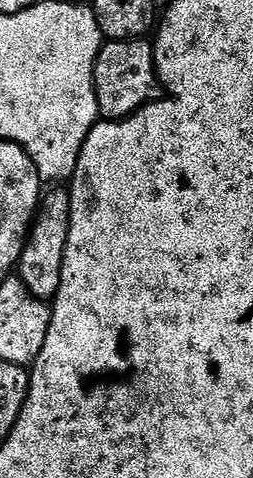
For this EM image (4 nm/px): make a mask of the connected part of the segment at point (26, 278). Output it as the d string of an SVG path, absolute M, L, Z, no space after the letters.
M51 188L42 195L41 205L29 231L29 241L17 263L17 277L33 298L54 299L61 284L61 268L65 256L65 244L71 227L71 196L66 189Z

